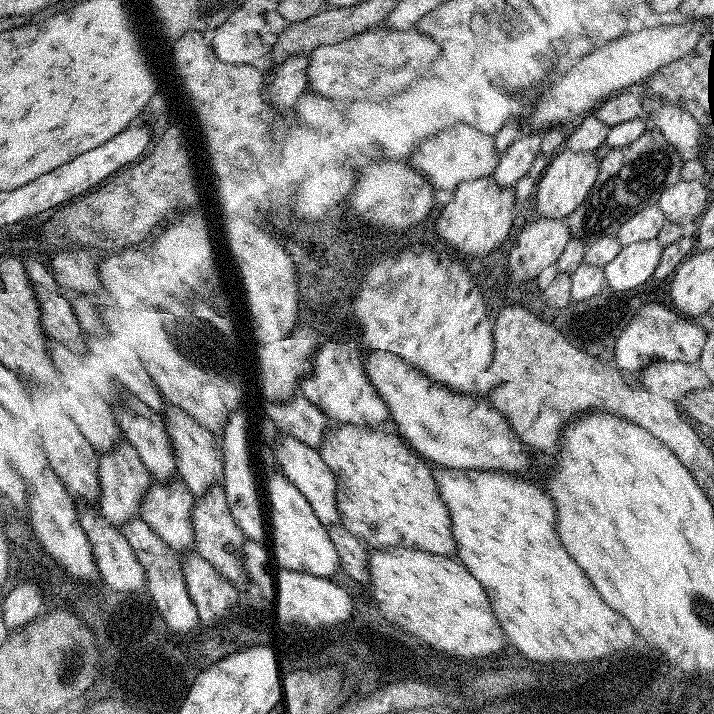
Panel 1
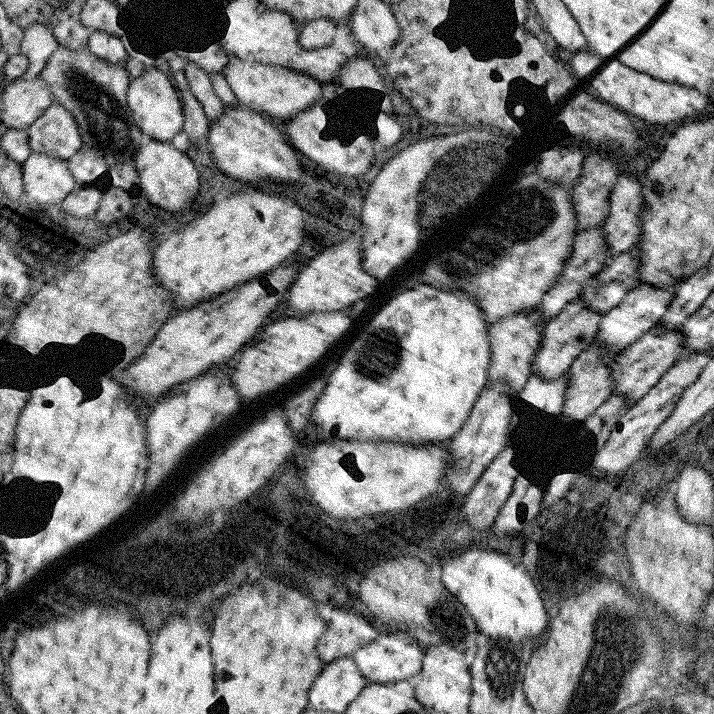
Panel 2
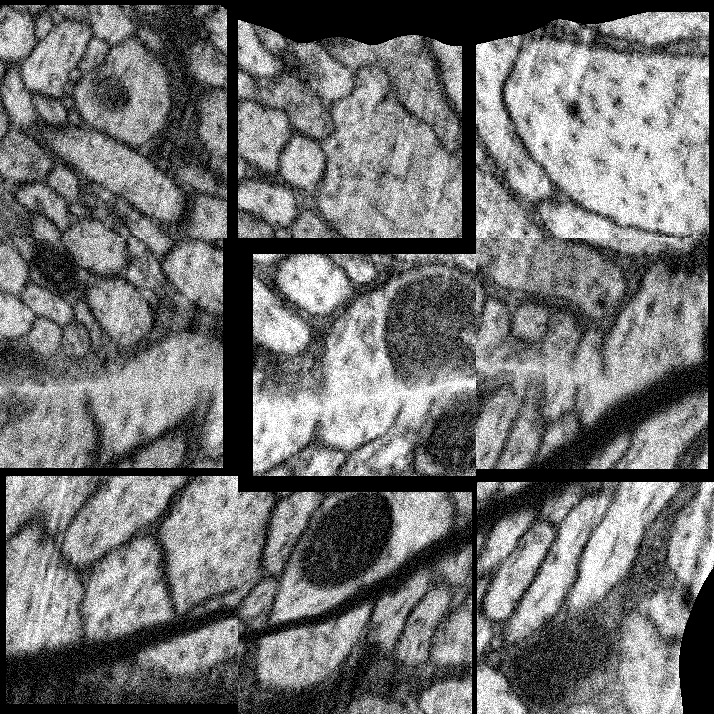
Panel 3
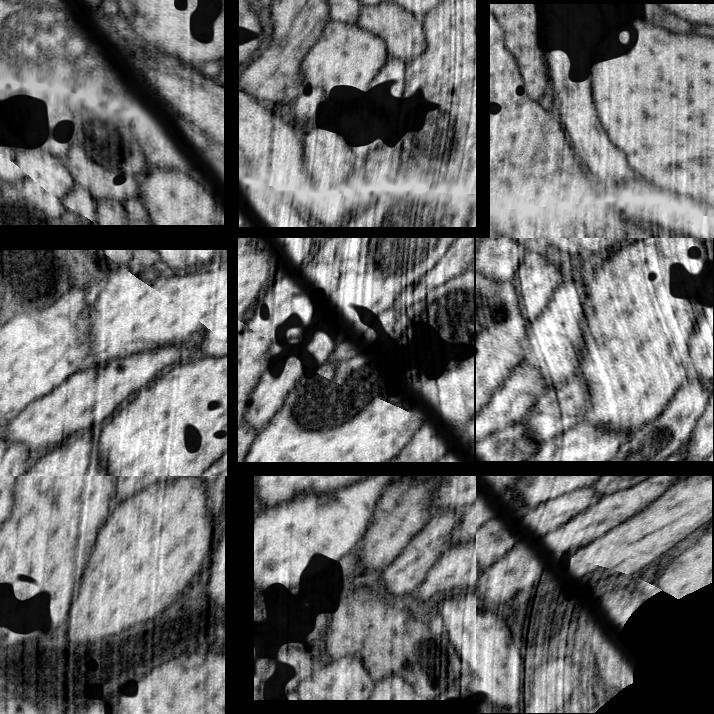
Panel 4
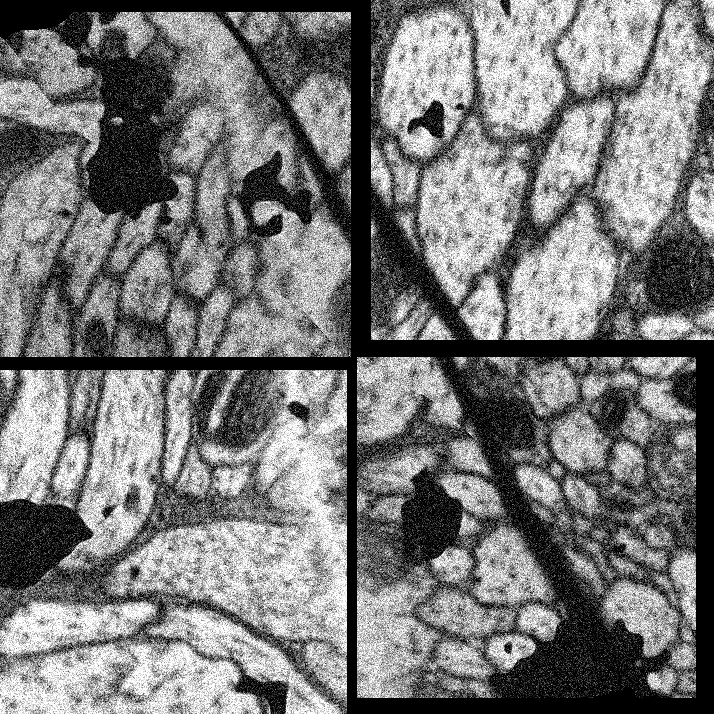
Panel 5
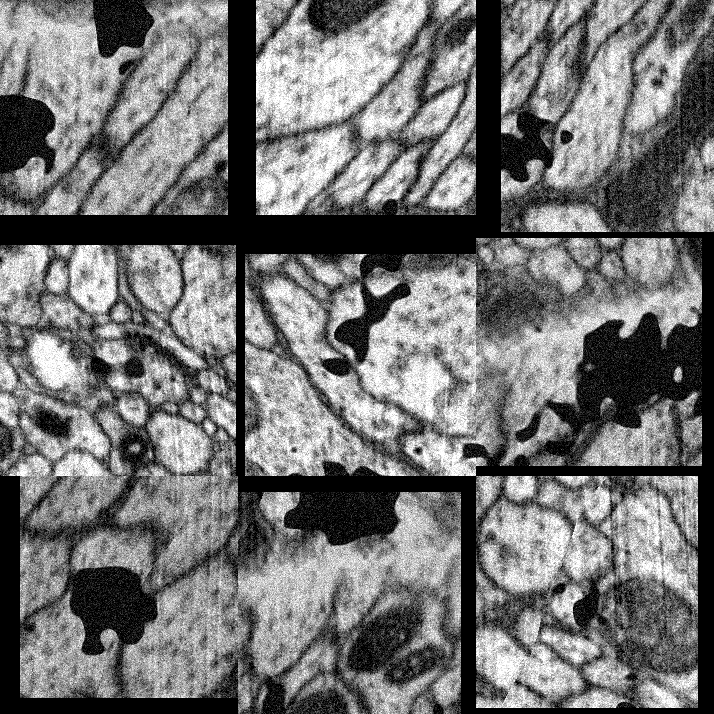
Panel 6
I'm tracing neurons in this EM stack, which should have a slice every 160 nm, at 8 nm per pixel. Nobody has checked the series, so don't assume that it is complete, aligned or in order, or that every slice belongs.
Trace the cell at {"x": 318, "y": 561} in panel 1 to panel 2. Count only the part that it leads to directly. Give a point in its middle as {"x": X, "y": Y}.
{"x": 407, "y": 373}

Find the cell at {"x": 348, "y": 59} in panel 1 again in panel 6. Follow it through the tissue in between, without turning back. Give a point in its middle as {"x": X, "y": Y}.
{"x": 520, "y": 547}

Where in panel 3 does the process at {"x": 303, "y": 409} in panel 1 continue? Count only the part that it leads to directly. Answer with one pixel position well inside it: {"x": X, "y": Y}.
{"x": 314, "y": 465}

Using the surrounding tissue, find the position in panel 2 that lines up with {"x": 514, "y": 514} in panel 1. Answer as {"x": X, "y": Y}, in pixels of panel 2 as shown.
{"x": 195, "y": 398}

